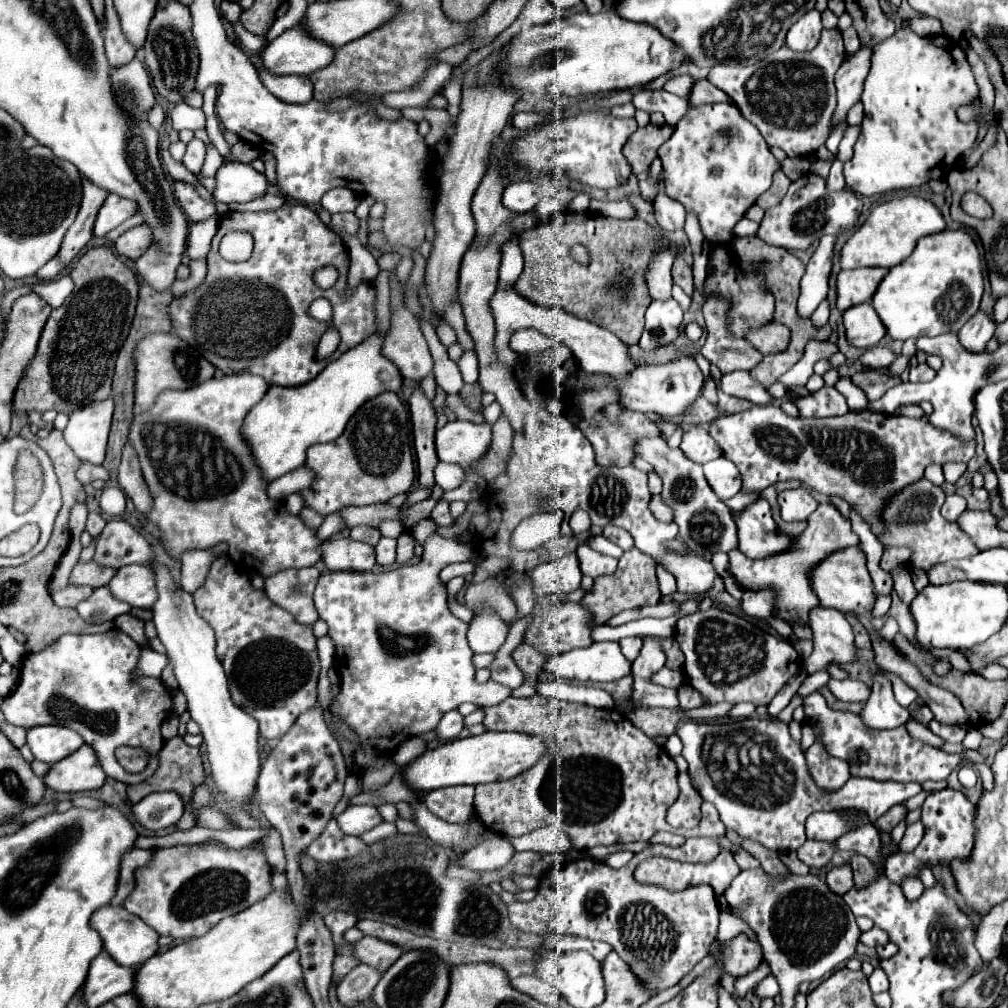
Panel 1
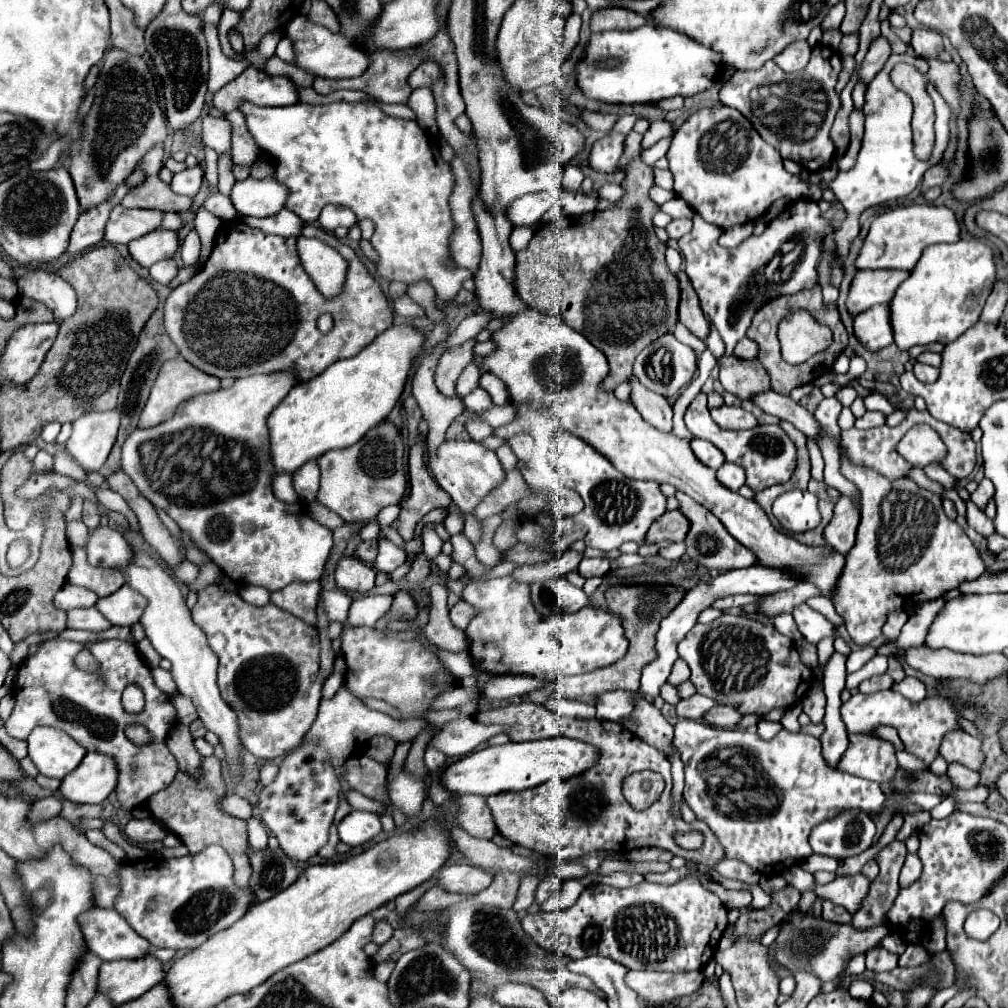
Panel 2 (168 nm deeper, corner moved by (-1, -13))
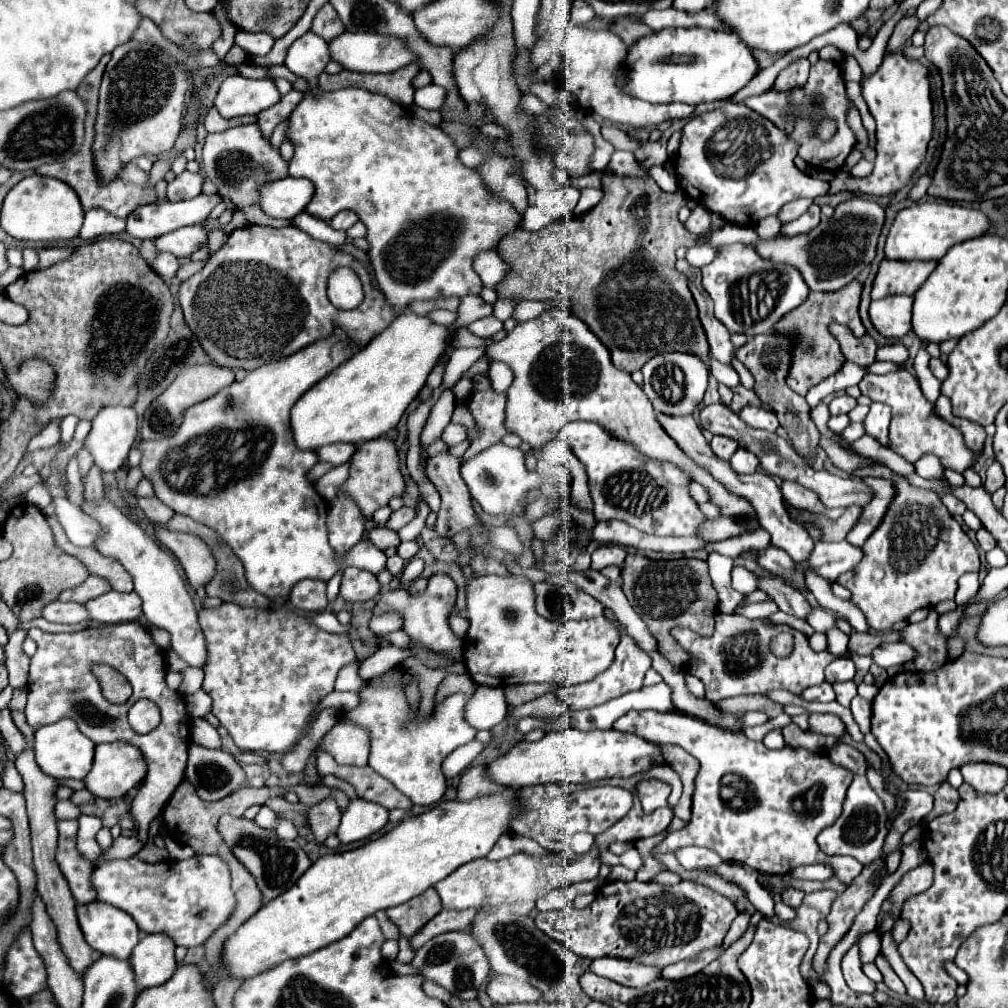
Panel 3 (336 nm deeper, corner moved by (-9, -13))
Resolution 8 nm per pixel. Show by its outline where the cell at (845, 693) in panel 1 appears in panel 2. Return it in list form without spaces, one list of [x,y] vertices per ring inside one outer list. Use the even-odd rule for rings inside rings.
[[[888,689],[888,691],[876,691],[876,693],[856,693],[852,695],[846,703],[842,703],[840,707],[840,717],[846,725],[848,733],[862,733],[862,731],[872,731],[878,725],[890,725],[898,731],[902,743],[904,743],[904,751],[912,753],[914,757],[922,759],[926,767],[930,767],[930,763],[938,757],[938,749],[940,743],[944,739],[946,733],[950,731],[958,731],[960,727],[960,719],[964,719],[964,711],[966,709],[974,709],[976,719],[974,723],[978,725],[980,721],[988,719],[986,711],[978,711],[976,703],[968,703],[962,701],[958,695],[928,695],[918,703],[908,701],[906,697],[902,697],[900,693]]]

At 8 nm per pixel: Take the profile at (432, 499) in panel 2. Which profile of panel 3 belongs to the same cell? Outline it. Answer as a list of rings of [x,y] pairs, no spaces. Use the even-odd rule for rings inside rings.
[[[418,505],[416,507],[402,507],[402,509],[398,509],[398,511],[392,513],[392,517],[388,519],[386,527],[392,529],[392,531],[398,531],[400,527],[408,525],[416,515],[418,515]]]

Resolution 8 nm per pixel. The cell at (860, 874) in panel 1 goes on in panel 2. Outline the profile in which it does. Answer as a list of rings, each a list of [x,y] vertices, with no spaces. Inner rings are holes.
[[[894,840],[875,857],[878,859],[880,872],[870,885],[864,907],[852,919],[852,925],[856,929],[872,929],[884,925],[884,917],[888,915],[900,891],[898,879],[906,855],[904,841]]]

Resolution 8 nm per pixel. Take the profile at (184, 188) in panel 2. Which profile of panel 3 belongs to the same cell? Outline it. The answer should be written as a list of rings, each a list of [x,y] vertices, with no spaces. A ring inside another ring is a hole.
[[[184,171],[184,173],[176,175],[176,179],[172,183],[168,183],[166,197],[168,197],[168,201],[192,199],[202,193],[202,183],[204,183],[204,177],[200,173]]]

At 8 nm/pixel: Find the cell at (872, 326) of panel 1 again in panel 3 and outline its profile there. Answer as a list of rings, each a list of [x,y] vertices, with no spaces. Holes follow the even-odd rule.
[[[892,295],[880,301],[872,301],[868,313],[872,325],[880,335],[900,339],[910,331],[912,297]]]

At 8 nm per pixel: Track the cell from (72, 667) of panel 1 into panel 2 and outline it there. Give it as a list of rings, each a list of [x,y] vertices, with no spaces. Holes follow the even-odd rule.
[[[50,639],[50,641],[44,641],[40,643],[38,655],[32,655],[28,657],[20,667],[18,667],[18,677],[16,677],[16,683],[14,683],[14,701],[16,701],[16,707],[10,715],[10,719],[4,723],[6,727],[6,733],[14,739],[26,739],[30,735],[30,731],[34,727],[40,727],[40,725],[48,725],[48,727],[56,727],[56,729],[62,729],[66,731],[72,739],[76,739],[86,751],[98,751],[98,753],[106,753],[106,755],[112,755],[116,759],[116,765],[118,765],[118,771],[120,771],[120,777],[118,777],[118,787],[116,787],[116,793],[118,793],[118,803],[122,809],[126,811],[132,811],[140,805],[144,805],[144,801],[148,801],[148,797],[152,797],[154,793],[166,789],[174,775],[178,773],[178,763],[176,759],[172,757],[172,753],[168,751],[166,747],[166,737],[170,733],[170,729],[176,725],[176,709],[172,705],[172,697],[164,695],[156,685],[154,685],[154,679],[152,679],[152,673],[150,673],[150,667],[146,665],[146,661],[142,659],[142,655],[138,653],[136,645],[130,643],[130,641],[120,641],[120,639],[108,639],[108,641],[98,641],[98,643],[76,643],[76,641],[66,641],[66,639]],[[84,647],[90,649],[90,653],[98,659],[100,663],[100,675],[94,675],[94,673],[86,673],[86,671],[80,671],[74,667],[74,657],[78,651],[82,651]],[[126,685],[138,685],[144,689],[144,695],[146,695],[146,707],[142,713],[138,715],[132,715],[132,713],[126,713],[122,709],[122,703],[120,703],[120,697],[122,697],[122,691],[126,689]],[[128,725],[144,725],[148,729],[148,733],[152,735],[152,741],[146,743],[146,745],[134,745],[126,735],[124,735],[124,729]]]

